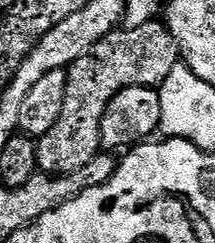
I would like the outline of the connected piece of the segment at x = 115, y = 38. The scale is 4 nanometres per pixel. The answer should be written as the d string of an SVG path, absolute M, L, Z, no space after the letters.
M150 22L134 28L121 26L109 32L99 42L95 42L89 52L84 52L67 69L67 94L63 98L59 122L55 122L55 126L51 126L51 130L47 130L47 134L36 141L38 169L50 176L68 176L70 172L77 172L87 162L91 162L102 151L101 119L103 110L107 110L111 98L115 98L115 94L119 94L119 90L124 88L157 88L178 63L177 44L166 25L161 22Z

